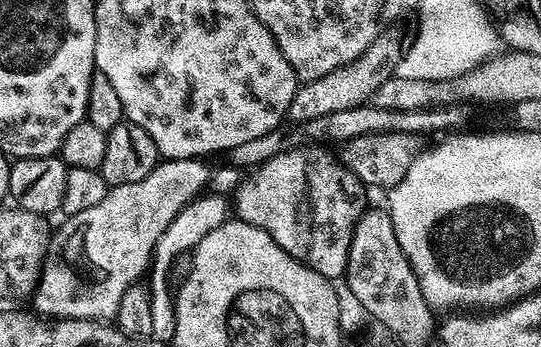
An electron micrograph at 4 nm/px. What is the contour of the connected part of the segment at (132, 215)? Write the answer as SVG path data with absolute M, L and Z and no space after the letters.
M201 158L159 161L148 177L111 187L96 205L69 216L53 236L52 254L43 264L42 277L32 299L33 310L39 316L52 319L113 320L124 293L139 282L138 277L143 272L147 272L161 234L187 204L207 188L211 172L202 163L205 162Z

